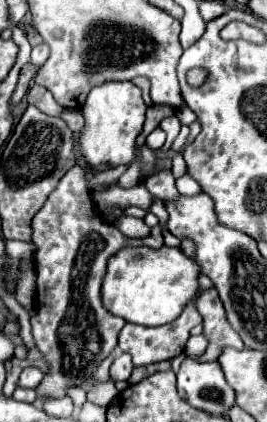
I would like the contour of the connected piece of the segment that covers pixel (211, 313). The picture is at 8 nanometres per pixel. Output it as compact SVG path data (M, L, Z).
M209 288L201 292L195 300L195 306L199 314L203 316L203 334L209 338L207 350L197 358L199 362L213 362L219 356L219 350L223 346L231 346L237 350L243 350L243 340L227 322L225 308L221 304L221 298L215 288Z

